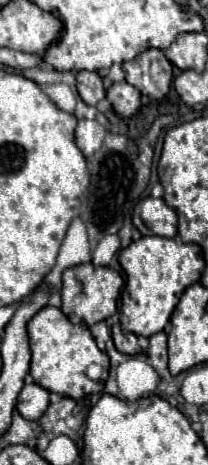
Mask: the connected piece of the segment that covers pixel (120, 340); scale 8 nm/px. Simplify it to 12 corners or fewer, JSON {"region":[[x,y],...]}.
{"region":[[113,326],[115,348],[119,352],[141,352],[137,336],[123,334],[119,326]]}

